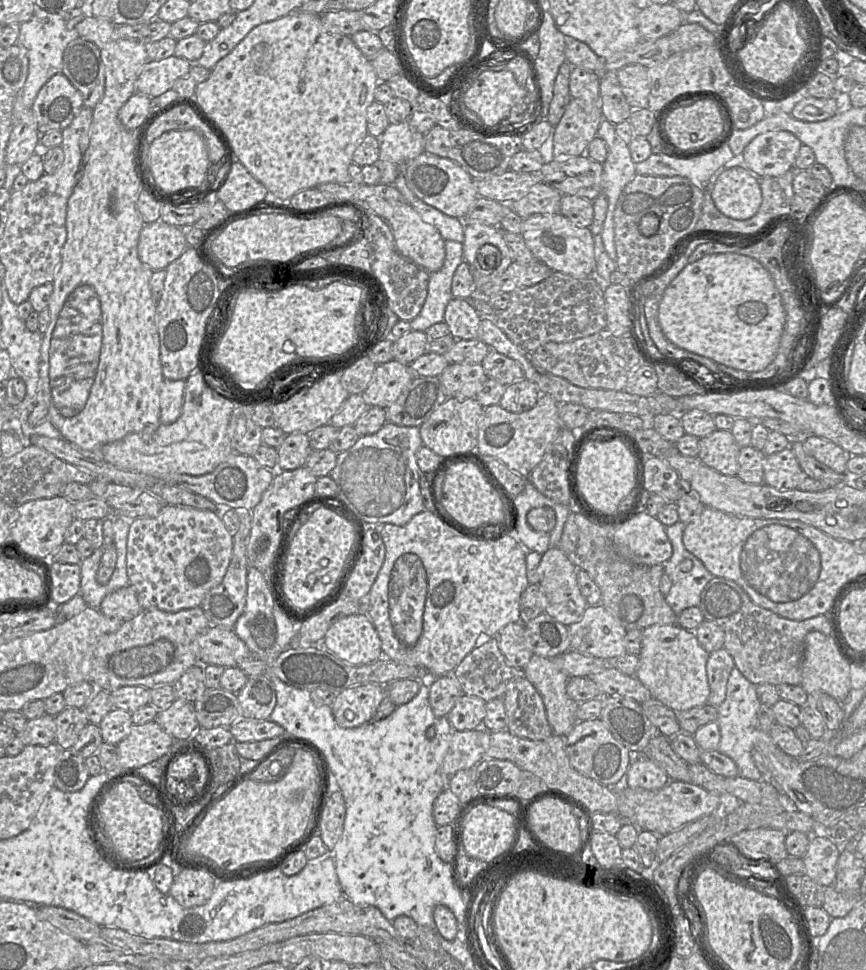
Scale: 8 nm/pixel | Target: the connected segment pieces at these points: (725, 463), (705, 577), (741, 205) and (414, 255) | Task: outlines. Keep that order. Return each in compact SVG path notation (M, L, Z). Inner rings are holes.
M716 429L699 439L698 458L724 475L737 476L740 449L730 430Z
M679 520L665 527L673 549L671 558L662 563L665 574L672 581L671 590L665 596L665 601L677 616L687 608L698 607L702 590L714 577L703 563L684 547L683 533L686 525ZM684 559L693 562L692 569L686 573L680 570L680 562Z
M741 166L726 169L715 182L711 196L716 208L735 220L752 218L762 203L758 180Z
M369 197L362 204L367 211L372 211L384 219L392 230L394 242L398 252L419 265L429 273L438 271L445 260L445 240L438 230L424 222L420 215L405 202L385 200L381 197Z

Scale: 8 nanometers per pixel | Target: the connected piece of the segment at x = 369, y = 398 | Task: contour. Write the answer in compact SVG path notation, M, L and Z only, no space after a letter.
M391 360L377 365L362 395L370 406L385 409L397 400L413 379L414 375L409 365Z

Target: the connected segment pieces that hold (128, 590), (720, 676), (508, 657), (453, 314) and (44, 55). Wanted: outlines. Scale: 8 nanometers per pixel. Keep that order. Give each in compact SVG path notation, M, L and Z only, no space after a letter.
M129 585L106 595L99 610L108 618L126 621L137 616L142 611L142 607L136 590Z
M725 648L709 654L706 664L706 673L710 694L707 704L719 707L726 697L726 685L731 670L735 664L732 656Z
M522 622L506 625L497 636L498 647L507 665L524 669L534 655L530 639Z
M453 297L447 304L444 322L456 340L478 339L481 317L467 299Z
M35 6L32 18L20 24L17 44L25 48L28 58L28 75L21 90L22 101L27 108L32 108L39 90L48 80L55 74L62 73L64 50L77 37L79 36L75 28L67 30L65 17L49 13L38 6Z

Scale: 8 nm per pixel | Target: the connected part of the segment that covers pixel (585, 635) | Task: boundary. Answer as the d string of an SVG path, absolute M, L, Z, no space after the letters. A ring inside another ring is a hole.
M603 605L588 606L581 620L568 626L569 650L610 660L627 654L626 633Z

